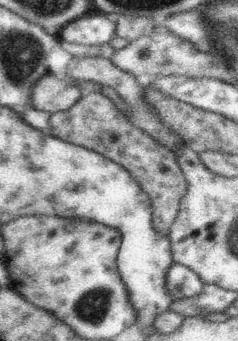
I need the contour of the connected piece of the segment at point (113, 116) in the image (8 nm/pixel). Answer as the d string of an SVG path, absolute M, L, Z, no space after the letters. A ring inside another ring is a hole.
M95 91L84 95L73 107L68 110L54 113L50 117L50 126L53 130L52 134L60 137L69 143L77 146L88 148L88 150L96 150L104 156L108 156L115 160L118 164L124 165L131 173L135 175L135 179L143 186L143 189L151 196L154 208L155 227L168 236L172 225L178 218L183 198L189 189L189 180L185 175L182 165L179 163L179 156L176 151L156 140L150 133L142 127L136 126L130 119L126 118L126 114L114 104L114 100L110 96L106 96L104 92Z

